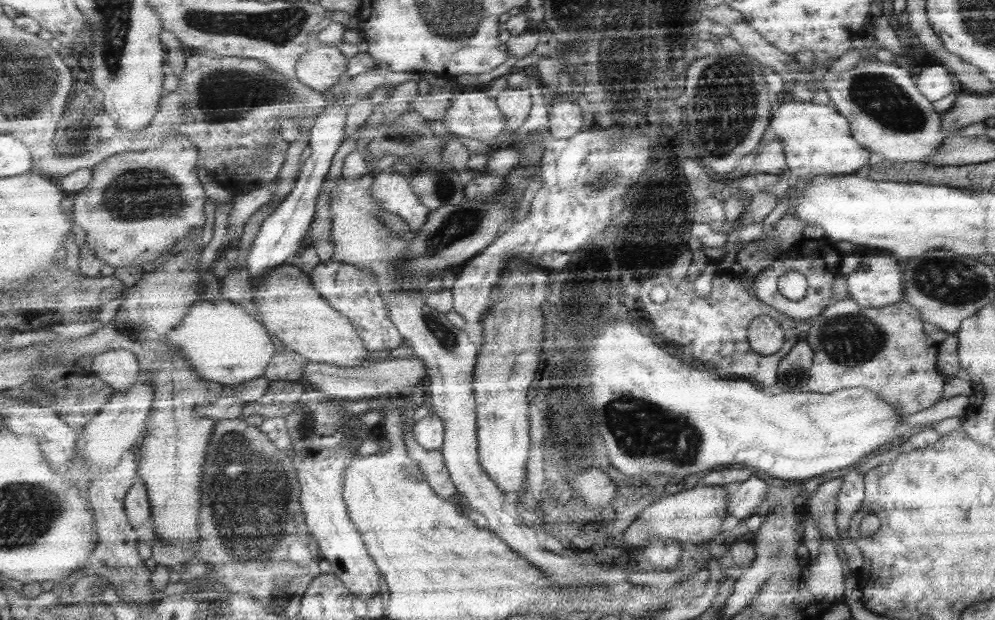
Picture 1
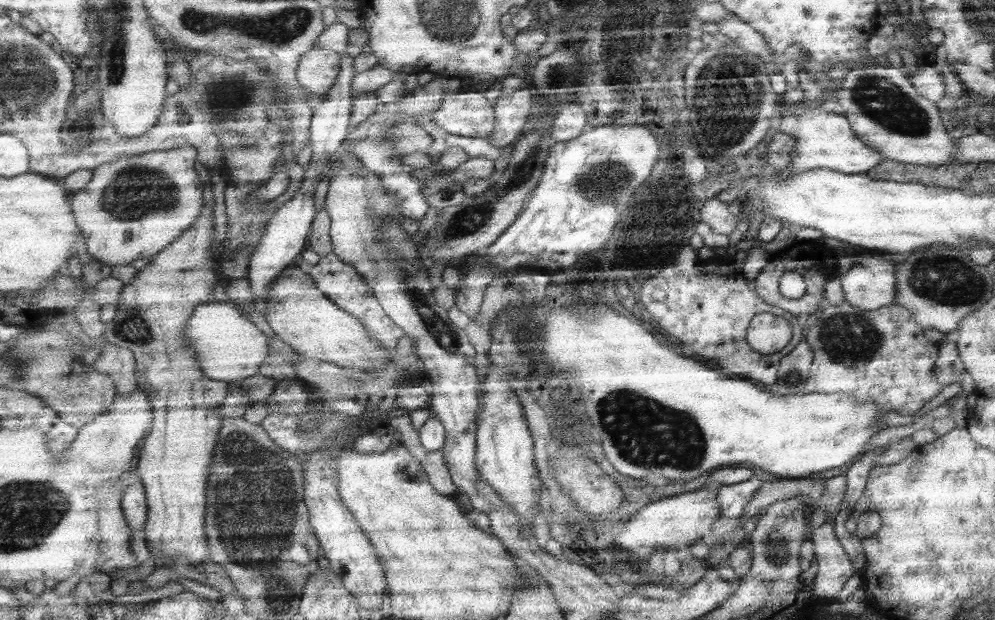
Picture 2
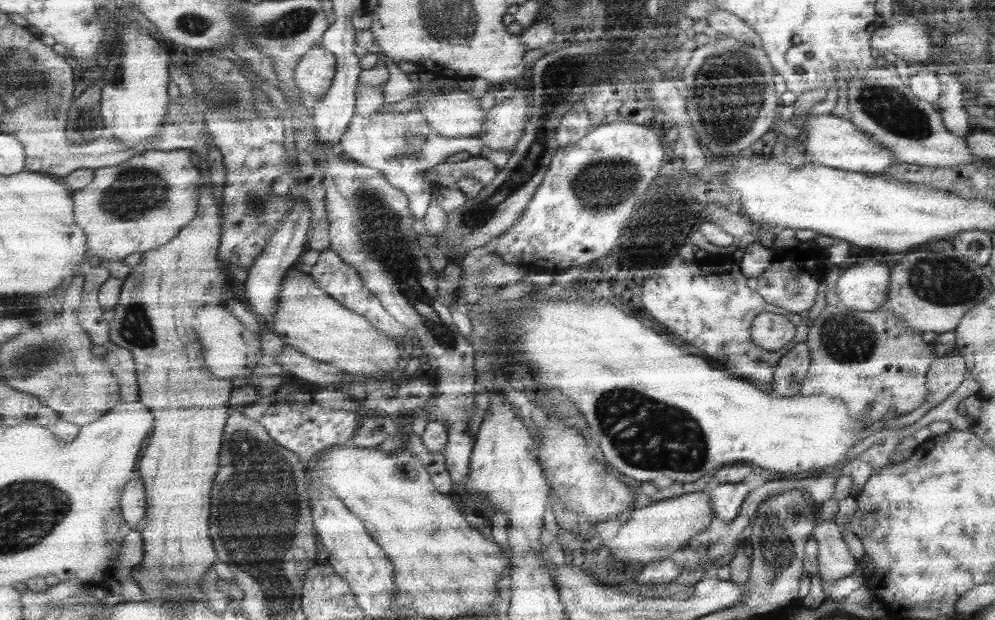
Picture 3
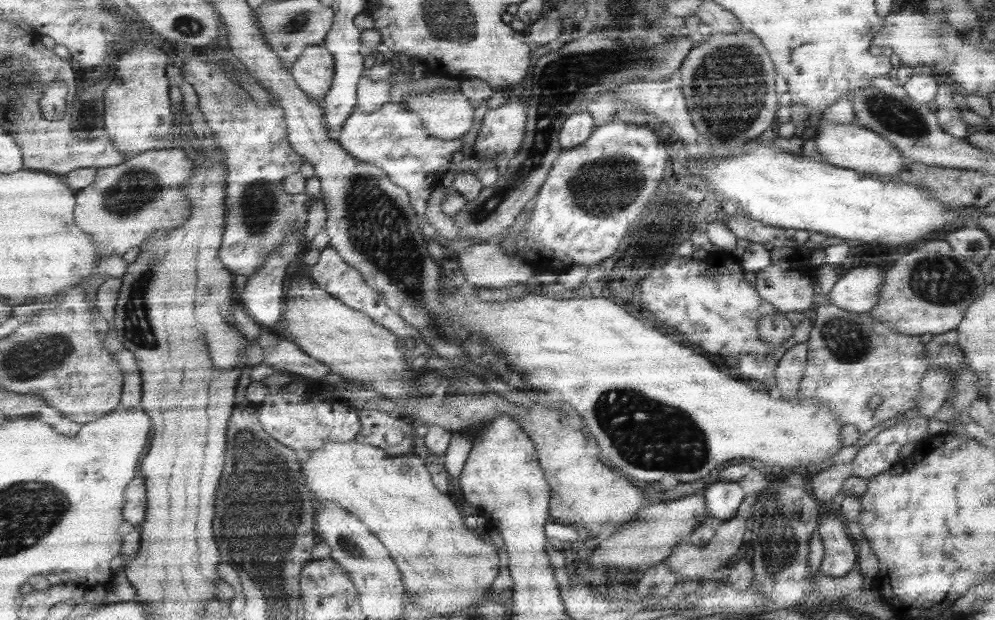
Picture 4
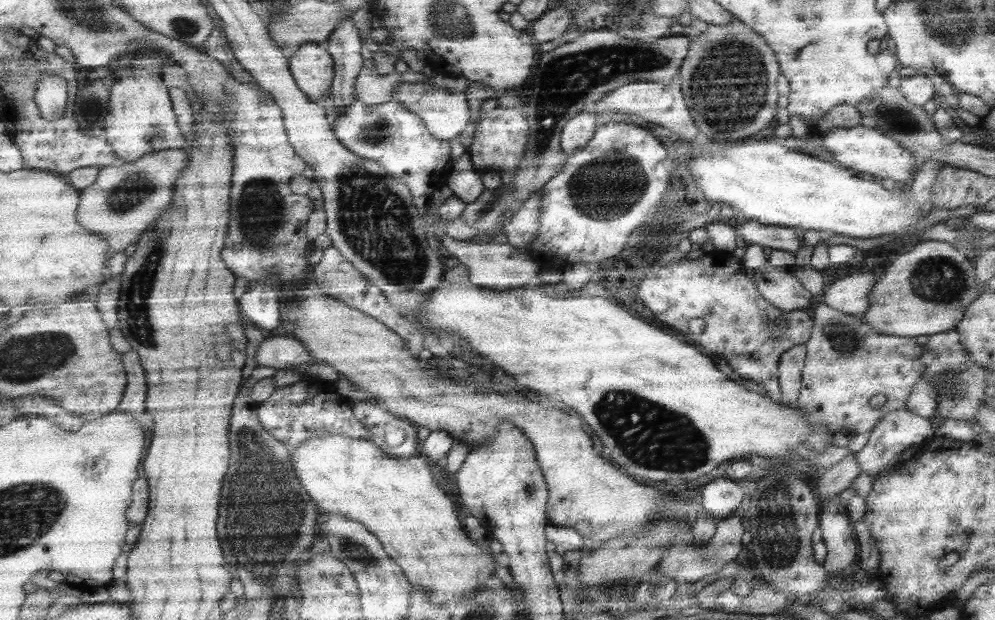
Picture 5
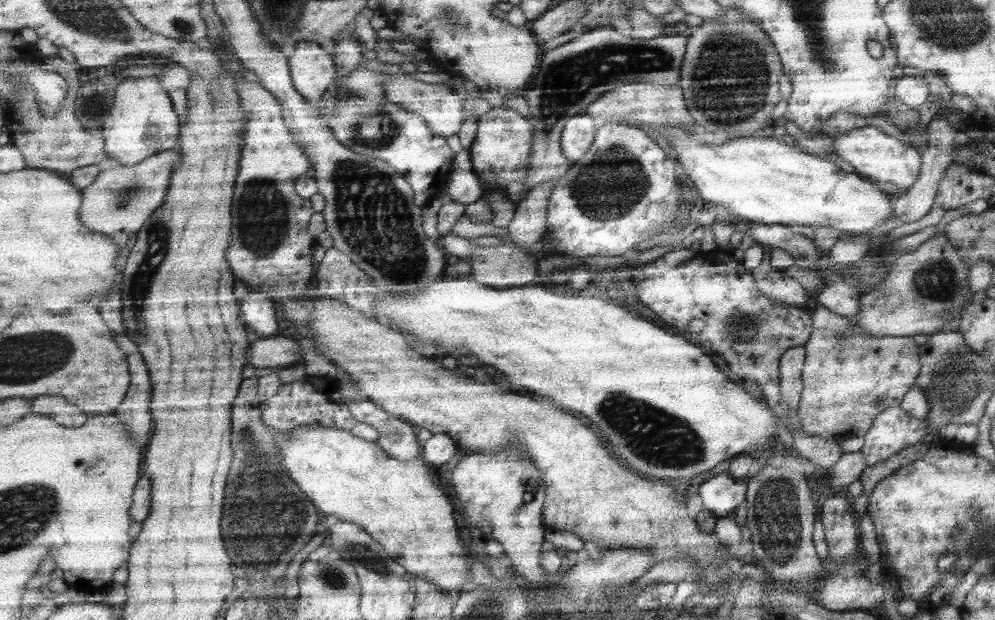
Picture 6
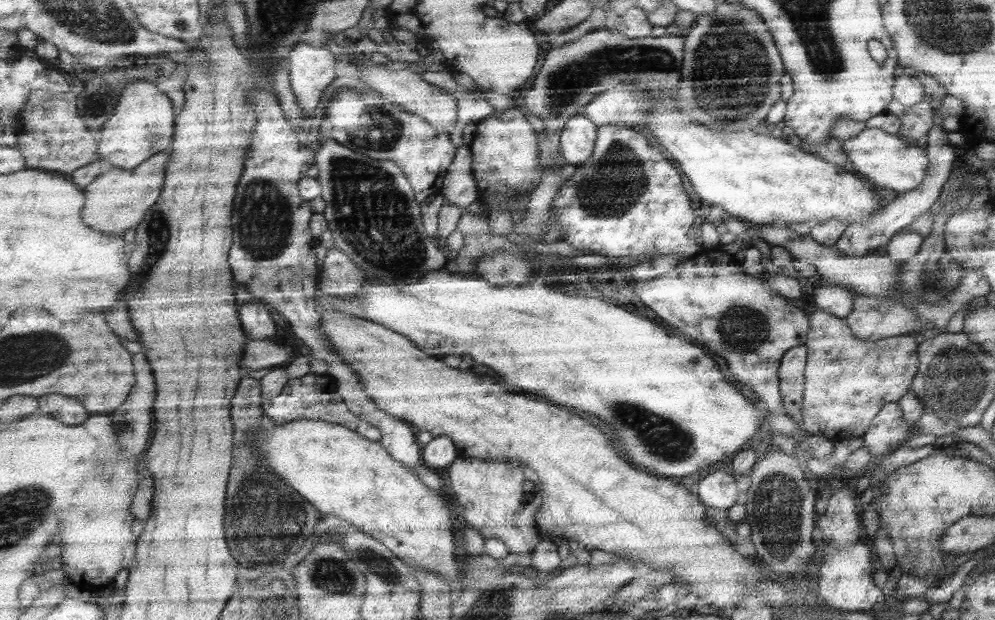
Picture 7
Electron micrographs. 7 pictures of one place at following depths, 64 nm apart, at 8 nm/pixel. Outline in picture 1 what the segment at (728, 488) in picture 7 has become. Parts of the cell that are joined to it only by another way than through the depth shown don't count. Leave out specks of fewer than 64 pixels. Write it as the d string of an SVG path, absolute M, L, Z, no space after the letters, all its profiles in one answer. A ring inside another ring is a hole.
M755 476L747 478L741 484L731 486L729 500L727 500L729 516L735 516L737 520L747 520L749 516L753 516L755 508L763 502L767 490L769 490L769 486Z

